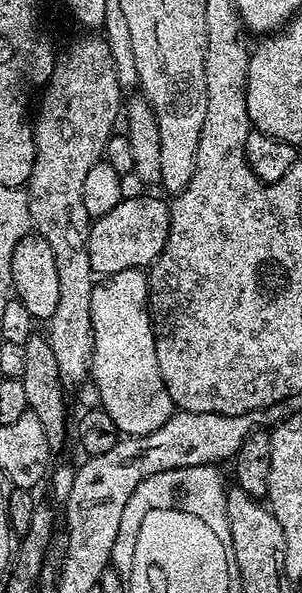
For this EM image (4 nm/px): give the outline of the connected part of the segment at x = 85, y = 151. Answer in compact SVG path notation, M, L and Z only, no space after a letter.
M103 37L97 39L75 39L67 56L60 58L55 64L47 86L42 88L41 98L37 103L39 116L34 116L35 160L33 173L25 185L27 204L31 215L31 226L34 234L45 237L49 241L49 249L53 249L53 257L57 265L57 282L61 294L57 300L57 313L46 324L45 337L57 357L57 369L61 369L64 384L79 385L88 378L91 370L91 354L93 353L93 325L89 317L89 301L91 291L97 282L97 276L89 265L89 233L92 218L85 213L85 197L81 197L81 189L85 186L85 176L89 169L104 158L107 142L116 130L115 122L121 119L121 90L118 85L117 71L114 68L113 56L109 45Z

